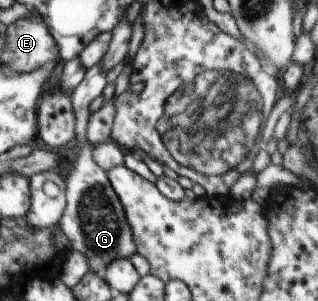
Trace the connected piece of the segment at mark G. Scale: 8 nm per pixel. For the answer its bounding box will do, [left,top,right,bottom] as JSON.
[58,62,136,272]

